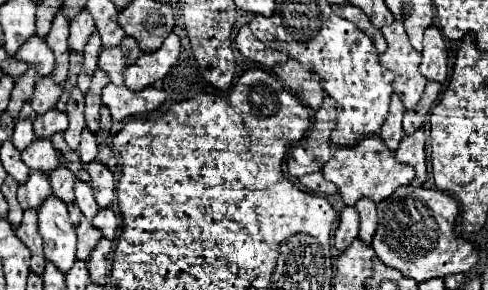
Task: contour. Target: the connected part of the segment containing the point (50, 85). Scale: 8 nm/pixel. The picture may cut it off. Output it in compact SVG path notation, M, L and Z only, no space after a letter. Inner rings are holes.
M51 75L47 77L37 77L37 83L35 83L35 91L33 91L33 99L31 99L31 107L37 115L49 111L55 107L55 103L59 101L63 93L63 85L59 83L53 83Z

